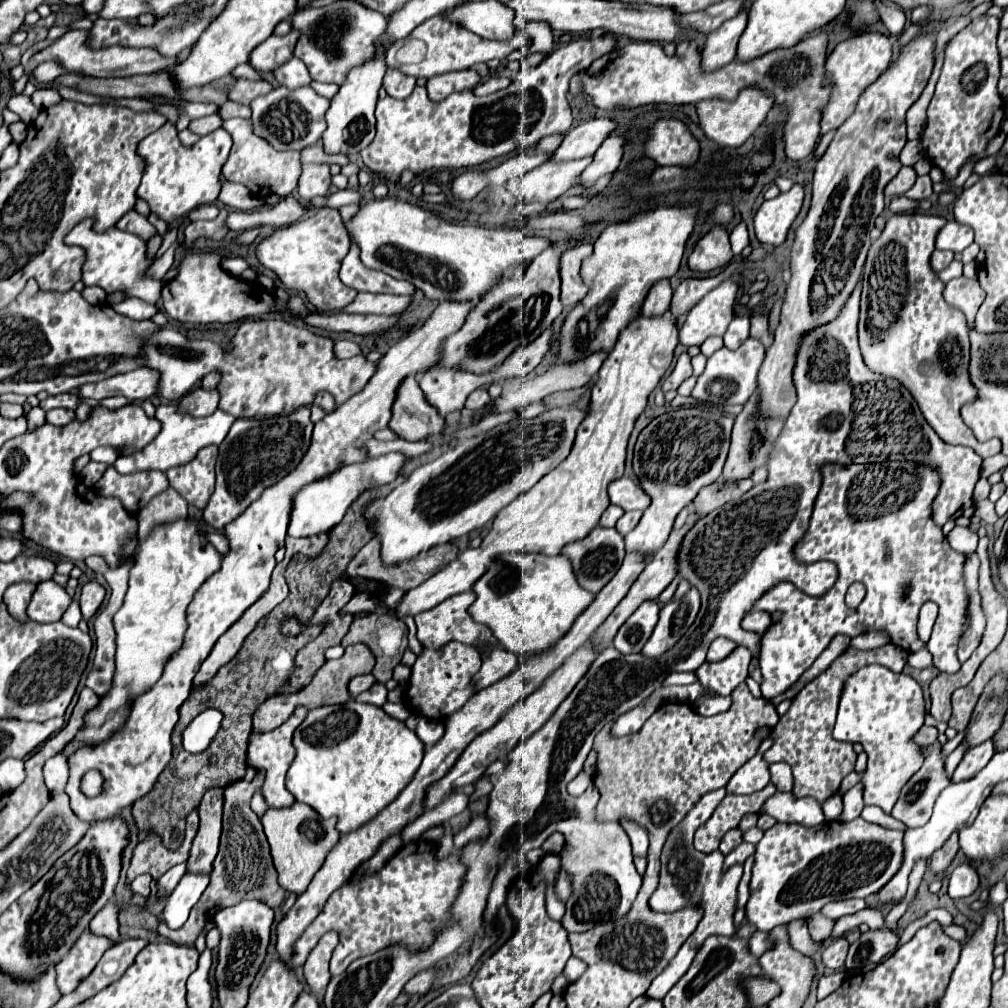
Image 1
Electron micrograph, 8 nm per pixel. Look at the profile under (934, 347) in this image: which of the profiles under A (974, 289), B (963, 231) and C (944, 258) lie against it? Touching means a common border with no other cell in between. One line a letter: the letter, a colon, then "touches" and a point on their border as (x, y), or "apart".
A: touches (954, 307)
B: touches (937, 234)
C: touches (930, 263)

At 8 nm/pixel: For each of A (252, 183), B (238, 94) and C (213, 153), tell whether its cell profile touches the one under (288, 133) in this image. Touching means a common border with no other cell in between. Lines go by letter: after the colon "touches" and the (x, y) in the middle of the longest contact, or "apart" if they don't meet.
A: touches (267, 141)
B: touches (260, 95)
C: apart

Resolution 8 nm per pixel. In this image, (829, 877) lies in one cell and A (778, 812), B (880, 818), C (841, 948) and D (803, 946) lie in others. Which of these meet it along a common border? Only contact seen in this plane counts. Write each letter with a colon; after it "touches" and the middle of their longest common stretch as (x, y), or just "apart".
A: touches (801, 823)
B: touches (881, 825)
C: apart
D: touches (796, 919)

